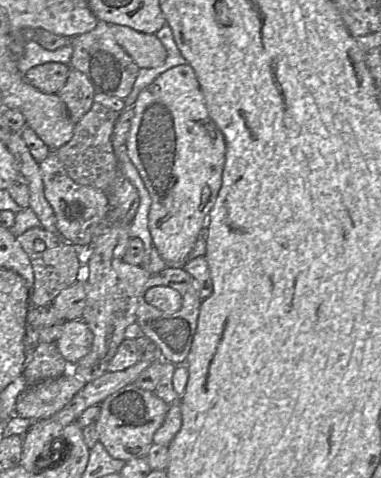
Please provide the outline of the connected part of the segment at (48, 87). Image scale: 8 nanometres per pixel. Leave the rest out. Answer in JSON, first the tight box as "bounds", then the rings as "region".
{"bounds":[24,62,70,94],"region":[[[49,62],[30,68],[24,78],[43,93],[57,94],[65,85],[70,70],[68,64]]]}

